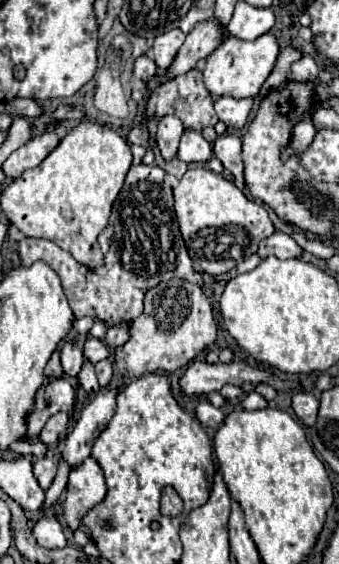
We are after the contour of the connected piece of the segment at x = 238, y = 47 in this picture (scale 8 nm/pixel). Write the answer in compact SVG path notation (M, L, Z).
M264 33L262 37L254 39L254 41L242 41L234 35L228 35L218 49L206 59L206 67L204 67L204 85L208 87L208 91L212 95L230 95L236 99L242 97L256 97L258 91L262 89L264 81L268 79L276 59L278 59L278 41L274 37L274 33Z

